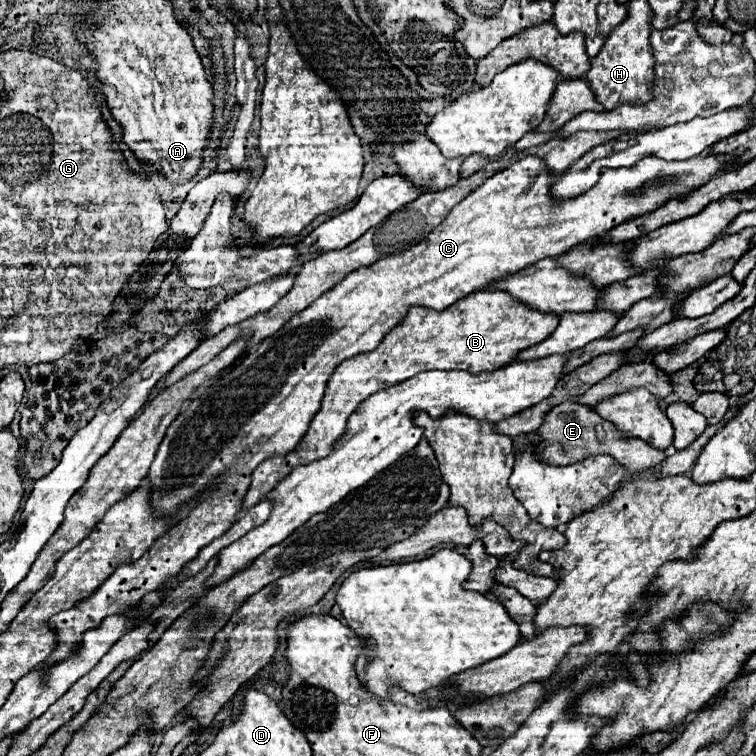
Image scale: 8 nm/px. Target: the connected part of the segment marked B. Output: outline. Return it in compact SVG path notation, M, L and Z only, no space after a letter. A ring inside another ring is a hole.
M498 289L470 293L444 311L412 307L412 311L408 311L408 315L386 335L384 341L380 341L374 351L360 353L336 367L328 381L320 409L296 449L288 455L266 459L252 473L252 485L244 497L244 509L250 509L264 499L294 467L326 457L332 451L332 443L344 435L346 421L352 411L356 411L358 405L372 393L432 369L462 369L472 375L496 371L512 363L520 351L542 343L556 329L556 323L558 315L524 307L524 303Z

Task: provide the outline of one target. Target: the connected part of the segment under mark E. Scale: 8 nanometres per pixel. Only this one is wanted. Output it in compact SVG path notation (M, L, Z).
M566 401L566 403L560 403L558 407L554 407L546 415L546 421L538 429L538 433L544 437L538 447L540 457L544 461L556 463L556 465L564 465L564 457L570 463L576 463L580 459L584 459L586 455L604 453L604 455L612 455L618 463L622 463L622 467L628 473L626 477L634 477L646 469L660 465L666 459L664 451L656 451L656 447L648 447L648 443L644 443L644 441L624 439L624 435L620 435L620 431L612 429L612 423L602 419L592 407L576 403L576 401Z

